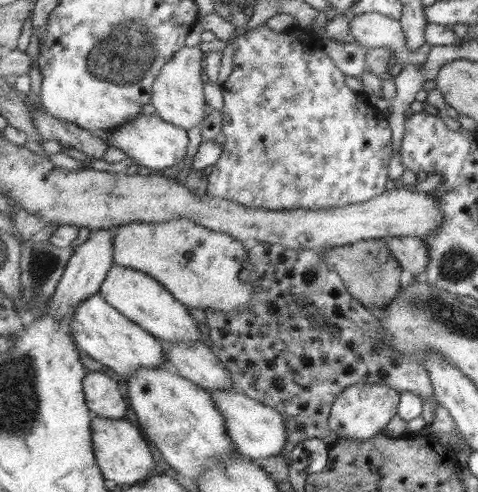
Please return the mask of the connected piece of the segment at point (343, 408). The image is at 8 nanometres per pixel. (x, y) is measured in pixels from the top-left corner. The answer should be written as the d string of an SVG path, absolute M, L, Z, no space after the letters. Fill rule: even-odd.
M352 384L345 387L332 402L328 425L336 437L365 440L382 431L396 413L399 393L384 384Z

